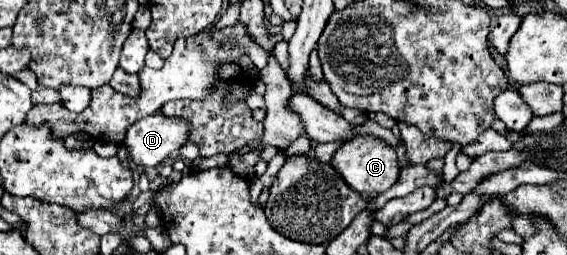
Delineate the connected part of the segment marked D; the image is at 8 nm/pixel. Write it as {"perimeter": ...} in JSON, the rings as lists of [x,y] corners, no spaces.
{"perimeter":[[[147,116],[129,126],[123,140],[123,148],[137,166],[155,168],[173,150],[179,150],[187,142],[189,126],[183,120],[159,116]]]}

